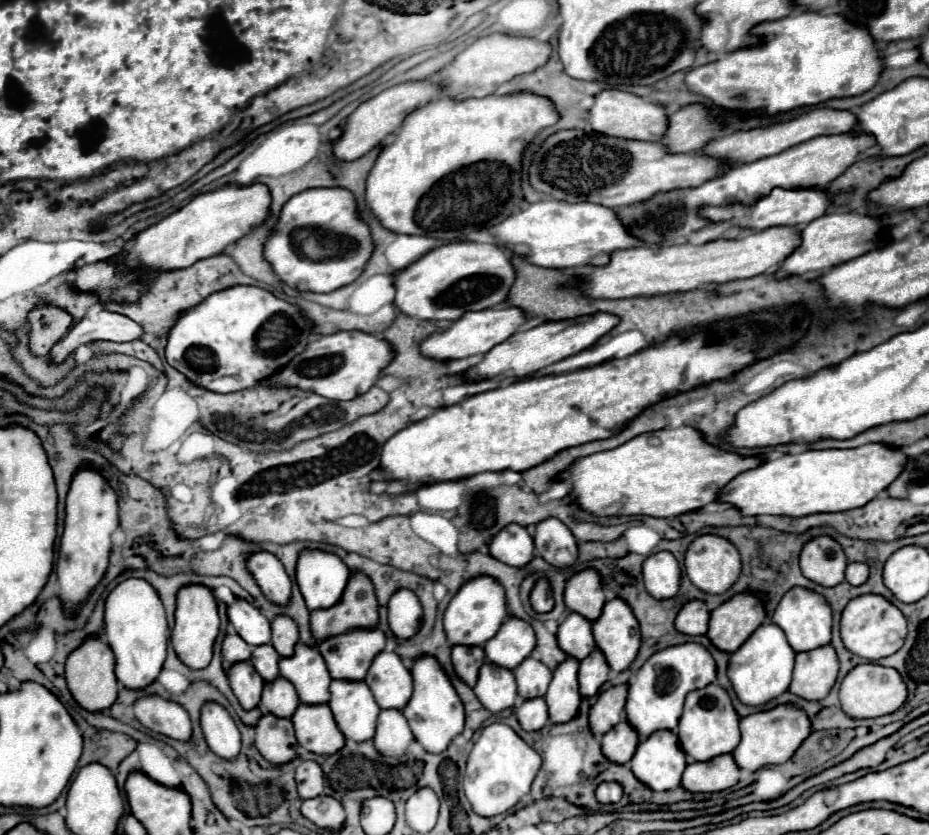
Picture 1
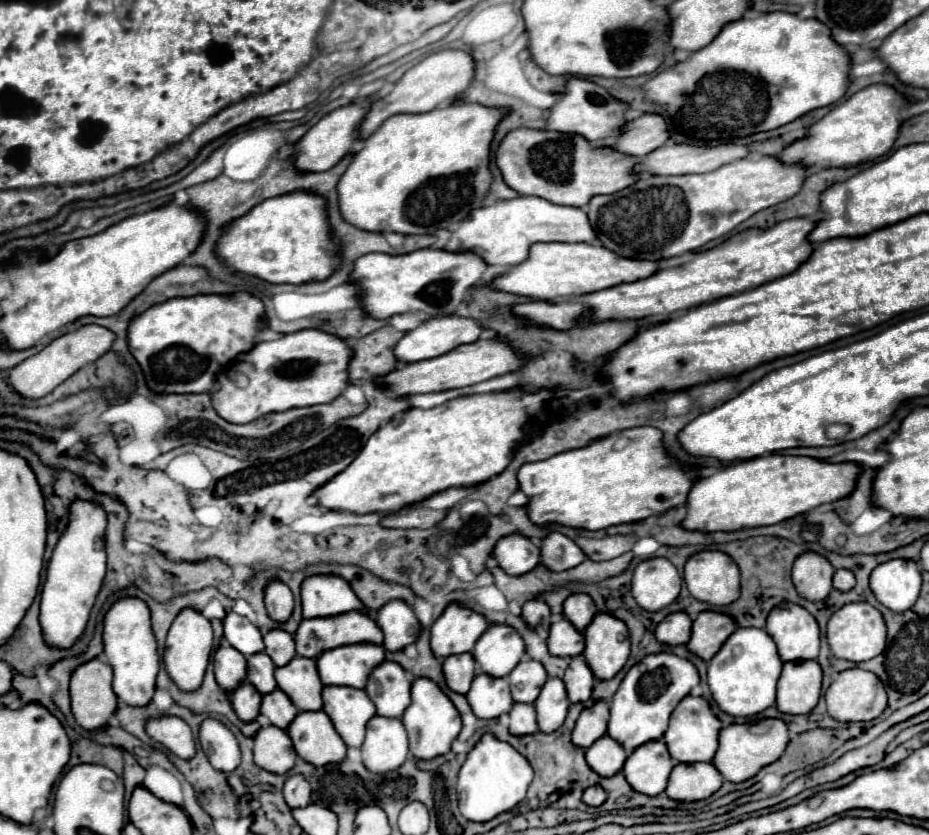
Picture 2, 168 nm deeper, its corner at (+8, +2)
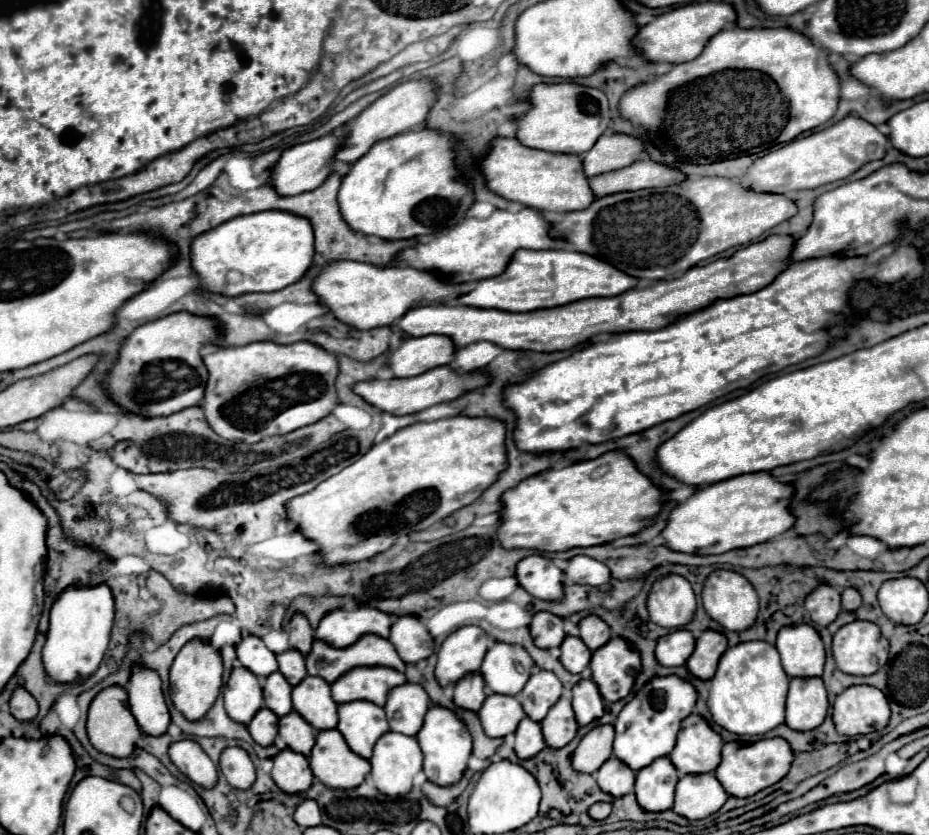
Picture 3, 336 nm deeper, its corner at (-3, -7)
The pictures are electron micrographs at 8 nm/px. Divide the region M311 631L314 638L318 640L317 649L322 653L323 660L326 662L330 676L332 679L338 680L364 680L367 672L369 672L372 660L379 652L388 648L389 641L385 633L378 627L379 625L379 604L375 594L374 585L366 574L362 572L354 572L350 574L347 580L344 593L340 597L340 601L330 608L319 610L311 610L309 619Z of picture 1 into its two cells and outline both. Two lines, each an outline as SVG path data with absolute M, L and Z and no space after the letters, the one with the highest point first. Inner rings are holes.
M362 572L351 573L340 601L330 608L311 610L309 620L314 638L319 643L330 636L343 634L348 630L377 627L379 625L379 604L372 581Z
M380 627L356 628L330 636L318 643L332 679L364 680L372 660L388 648L389 641Z

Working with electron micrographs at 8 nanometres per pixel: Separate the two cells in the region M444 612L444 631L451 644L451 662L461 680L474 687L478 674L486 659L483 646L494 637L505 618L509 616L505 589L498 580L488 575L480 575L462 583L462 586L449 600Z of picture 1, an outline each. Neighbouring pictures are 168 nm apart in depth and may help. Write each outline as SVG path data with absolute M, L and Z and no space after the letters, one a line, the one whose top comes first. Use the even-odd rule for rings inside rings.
M480 575L462 583L462 586L449 600L444 612L444 631L451 646L480 646L494 637L505 618L509 616L505 589L498 580L488 575Z
M451 646L451 662L461 680L474 687L486 654L480 646Z

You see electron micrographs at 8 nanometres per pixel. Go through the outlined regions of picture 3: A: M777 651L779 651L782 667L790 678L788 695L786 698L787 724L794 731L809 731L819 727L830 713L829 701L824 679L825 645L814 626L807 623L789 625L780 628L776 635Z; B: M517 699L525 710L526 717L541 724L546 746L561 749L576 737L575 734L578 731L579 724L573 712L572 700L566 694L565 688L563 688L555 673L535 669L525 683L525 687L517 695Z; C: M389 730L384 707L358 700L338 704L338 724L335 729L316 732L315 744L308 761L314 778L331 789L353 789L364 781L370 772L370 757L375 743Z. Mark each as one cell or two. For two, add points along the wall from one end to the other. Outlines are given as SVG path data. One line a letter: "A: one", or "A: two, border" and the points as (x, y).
A: two, border (790, 678), (809, 676), (818, 676), (820, 678)
B: two, border (565, 694), (548, 709), (540, 722)
C: two, border (335, 728), (346, 744), (367, 760)

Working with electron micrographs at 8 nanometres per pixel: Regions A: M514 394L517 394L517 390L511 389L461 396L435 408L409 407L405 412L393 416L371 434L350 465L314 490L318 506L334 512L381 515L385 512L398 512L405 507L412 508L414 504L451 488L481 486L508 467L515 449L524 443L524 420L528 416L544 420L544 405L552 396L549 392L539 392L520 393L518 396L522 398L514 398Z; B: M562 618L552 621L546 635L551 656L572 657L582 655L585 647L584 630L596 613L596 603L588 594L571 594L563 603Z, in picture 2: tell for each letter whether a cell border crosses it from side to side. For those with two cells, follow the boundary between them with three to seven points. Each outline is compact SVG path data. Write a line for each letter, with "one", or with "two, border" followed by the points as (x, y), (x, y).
A: one
B: two, border (562, 617), (567, 619), (582, 633)

